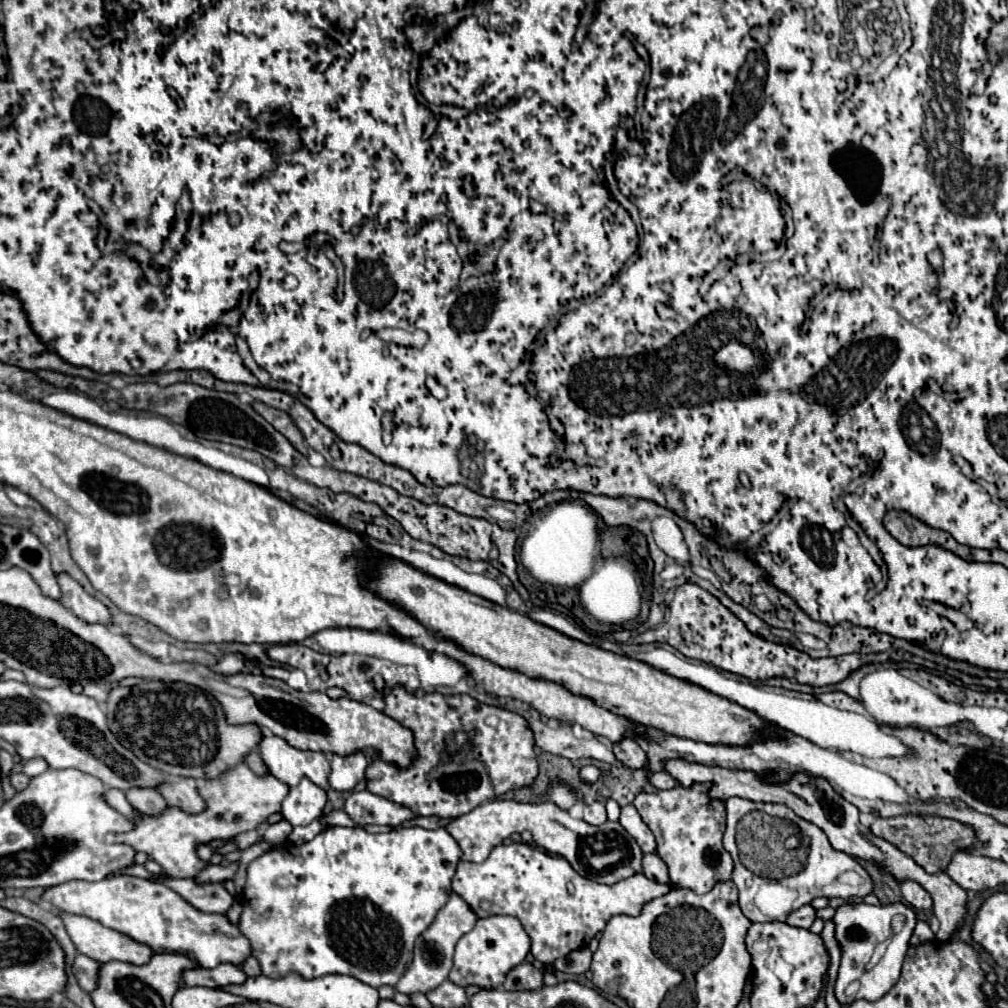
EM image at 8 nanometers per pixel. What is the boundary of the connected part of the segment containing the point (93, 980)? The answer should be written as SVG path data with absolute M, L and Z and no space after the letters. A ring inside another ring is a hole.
M77 955L75 963L73 963L73 973L81 985L81 989L85 989L87 993L93 993L97 989L99 983L99 963L93 961L91 957L85 955Z

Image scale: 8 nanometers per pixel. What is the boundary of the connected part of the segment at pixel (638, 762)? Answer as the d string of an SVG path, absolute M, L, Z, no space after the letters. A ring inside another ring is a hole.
M623 739L619 743L613 745L613 753L615 757L629 769L643 769L647 767L647 755L645 751L639 747L639 743L635 739Z

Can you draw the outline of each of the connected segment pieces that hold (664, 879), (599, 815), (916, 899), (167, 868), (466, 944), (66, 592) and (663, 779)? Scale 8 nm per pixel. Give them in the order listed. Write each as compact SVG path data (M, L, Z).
M643 855L643 875L657 883L669 883L667 865L657 855Z
M591 803L591 805L585 805L585 811L583 811L583 819L589 823L589 825L603 825L607 821L607 815L605 815L605 803Z
M905 883L905 885L901 885L901 893L903 893L905 901L907 901L913 909L925 911L925 913L931 911L931 907L933 907L931 895L929 895L921 885L917 885L917 883Z
M245 763L223 773L221 779L225 779L225 785L215 779L199 787L199 793L207 801L207 809L203 813L189 815L167 807L165 813L157 817L141 815L141 819L135 821L135 829L117 835L117 841L131 845L135 851L147 853L171 877L195 877L205 867L195 853L199 843L209 843L211 839L233 839L233 835L255 829L259 823L267 821L269 815L281 811L281 801L289 793L289 785L277 781L271 773L257 777Z
M493 915L493 917L479 919L475 927L467 935L463 935L455 947L449 981L461 987L469 987L469 985L477 985L481 989L501 987L507 973L513 967L525 963L529 947L531 947L531 939L527 931L523 929L521 921L517 921L517 917Z
M59 575L59 585L61 585L61 603L65 609L81 617L83 621L89 623L101 623L101 625L111 625L111 611L107 605L103 605L99 599L91 597L73 577L69 575Z
M649 773L649 783L655 789L673 789L677 785L677 781L669 777L669 773Z

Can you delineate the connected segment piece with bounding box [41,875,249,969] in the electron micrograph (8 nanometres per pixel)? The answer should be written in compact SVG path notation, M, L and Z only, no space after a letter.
M131 875L105 877L93 883L67 881L45 889L41 899L55 905L57 911L95 919L139 943L147 943L155 953L181 953L193 957L205 969L213 969L221 963L241 965L249 957L249 941L239 933L237 925L231 925L225 915L201 913L199 909L193 909L193 905L163 883Z

